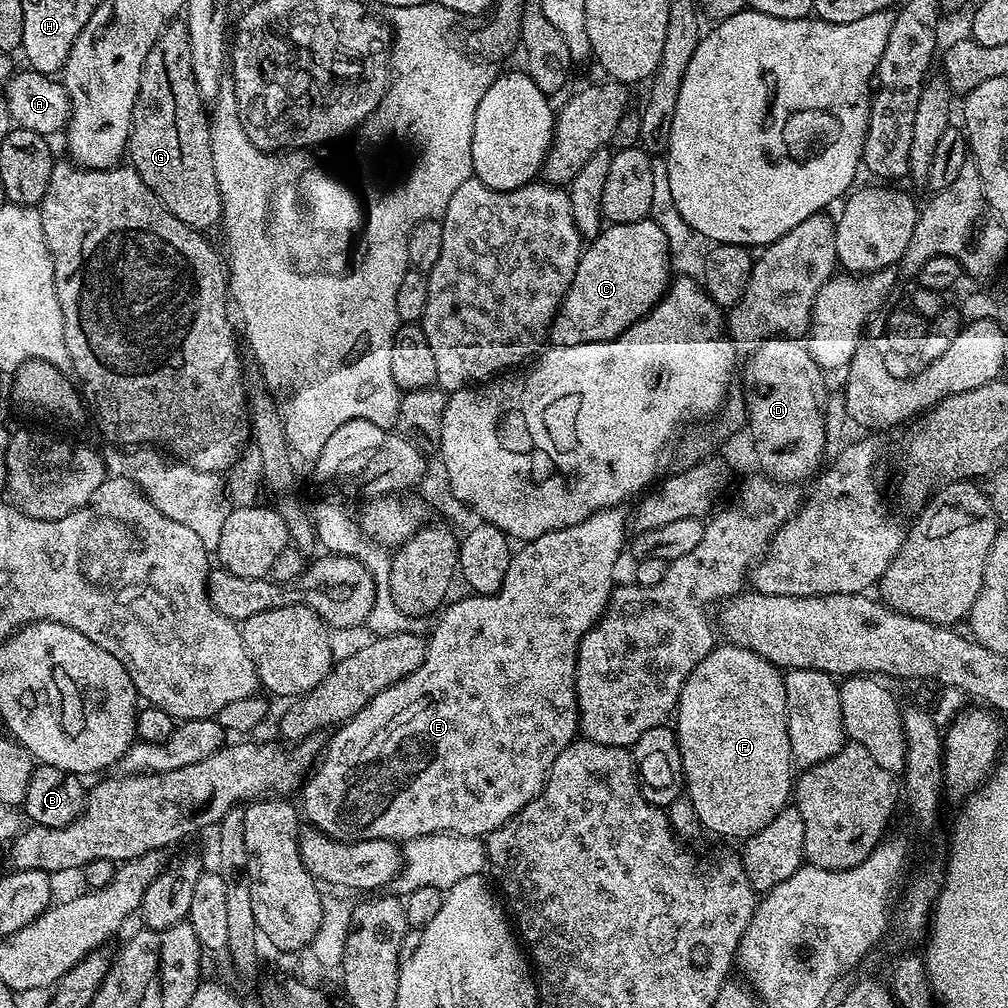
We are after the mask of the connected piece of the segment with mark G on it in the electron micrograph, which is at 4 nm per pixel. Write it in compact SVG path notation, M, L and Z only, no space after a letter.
M183 22L167 24L154 46L150 46L150 54L146 54L144 59L138 98L132 111L132 132L128 136L126 156L142 182L146 182L151 192L164 203L166 210L170 210L170 214L174 214L178 222L186 222L186 226L197 230L209 230L215 224L217 227L222 220L218 178L214 178L212 165L209 123L206 102L198 94L198 86L194 82L194 66L190 66L188 25Z

